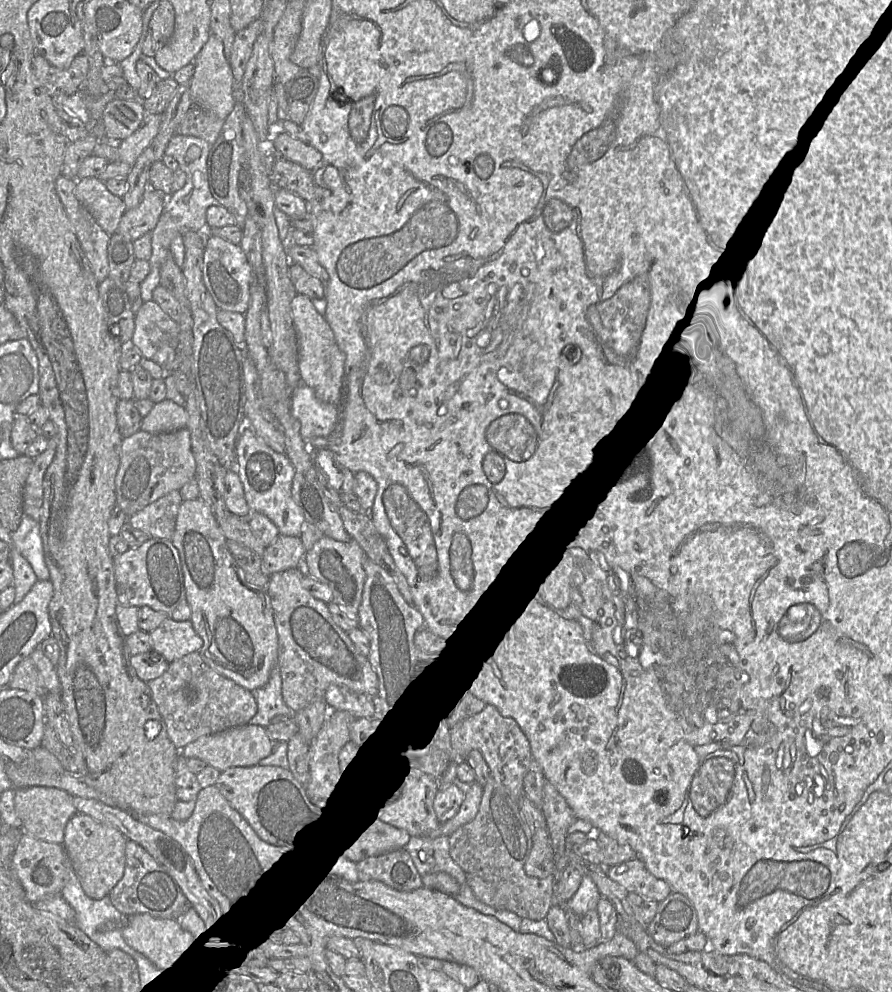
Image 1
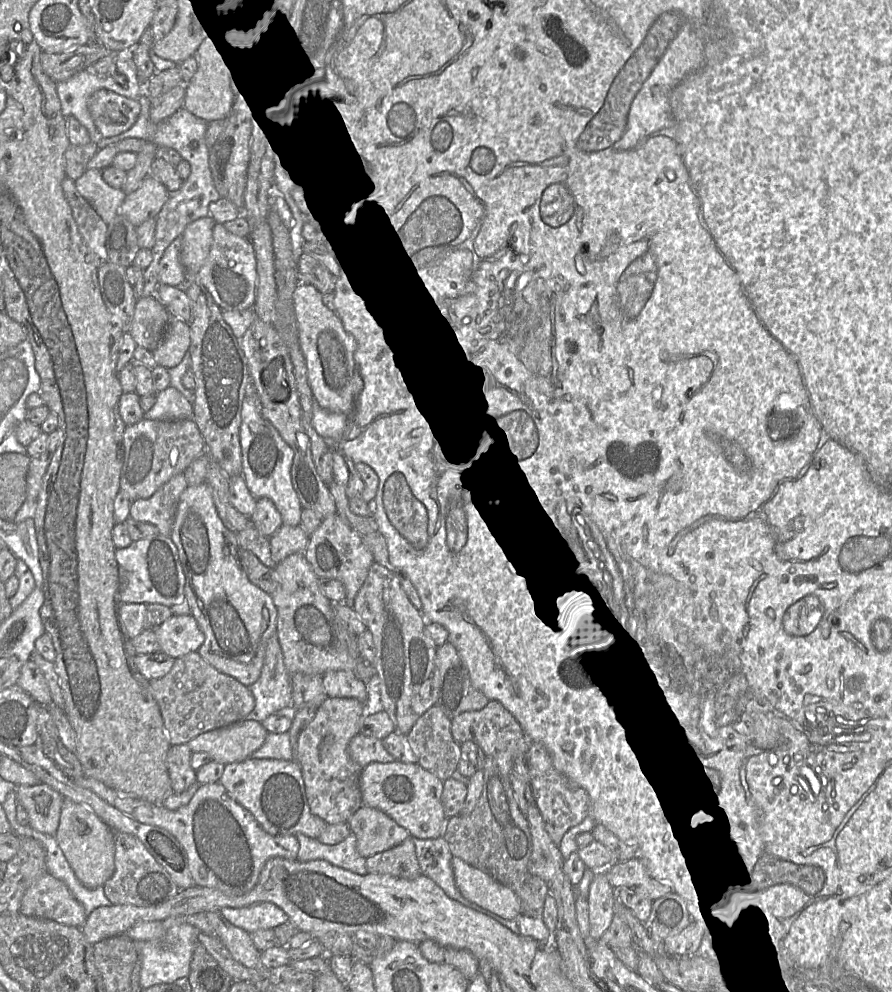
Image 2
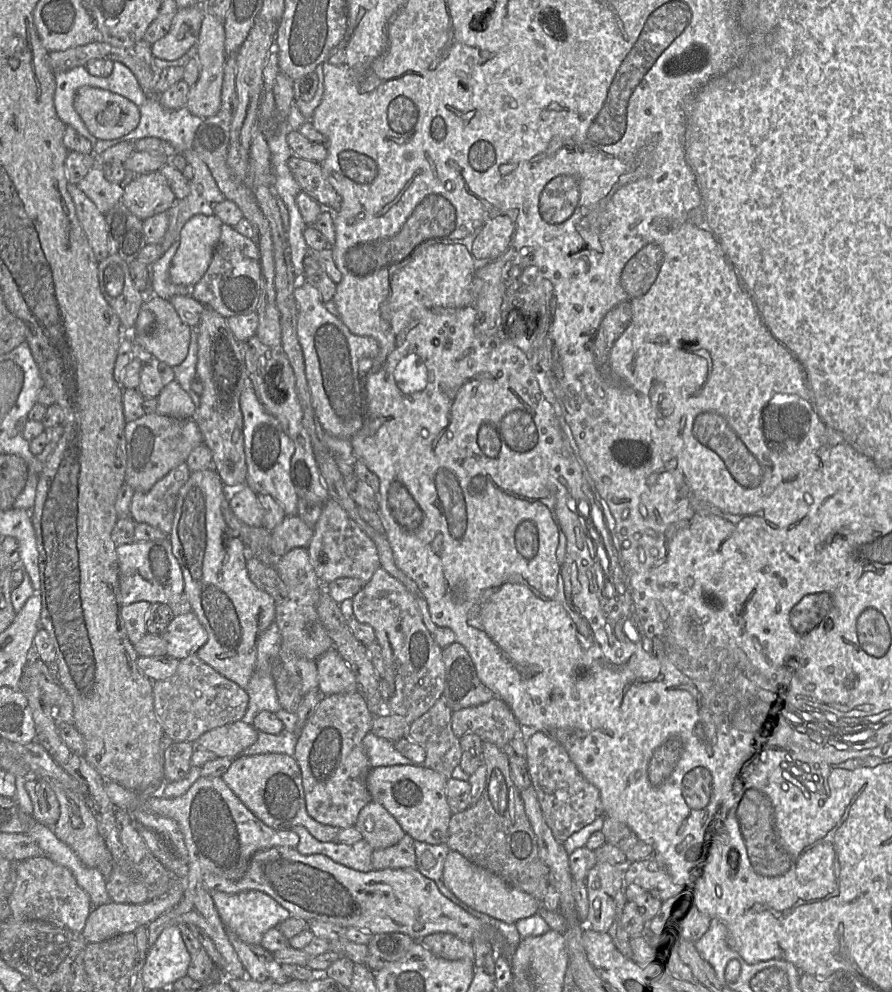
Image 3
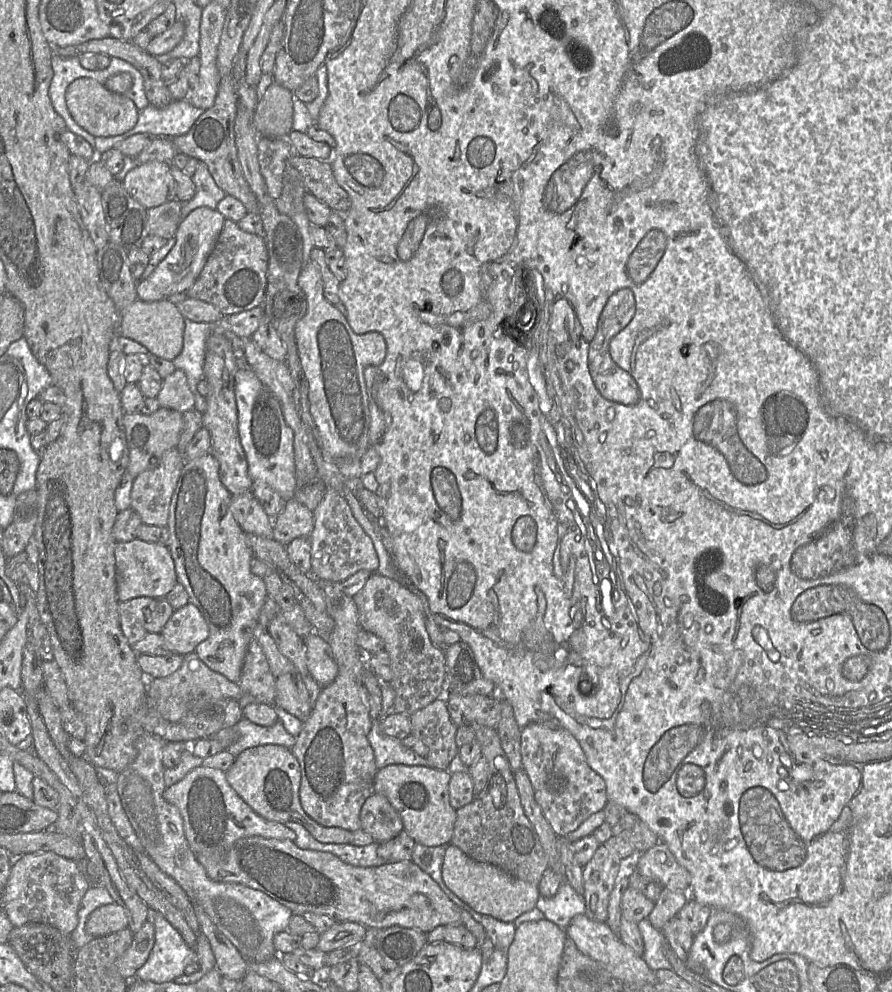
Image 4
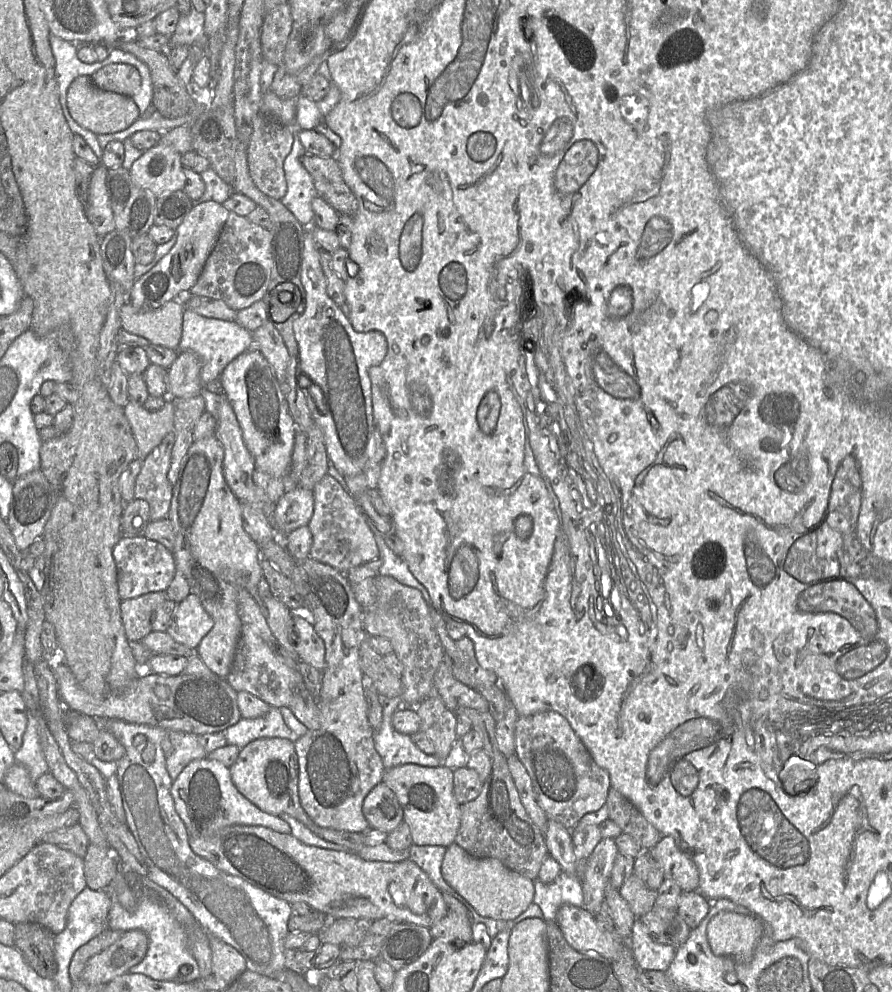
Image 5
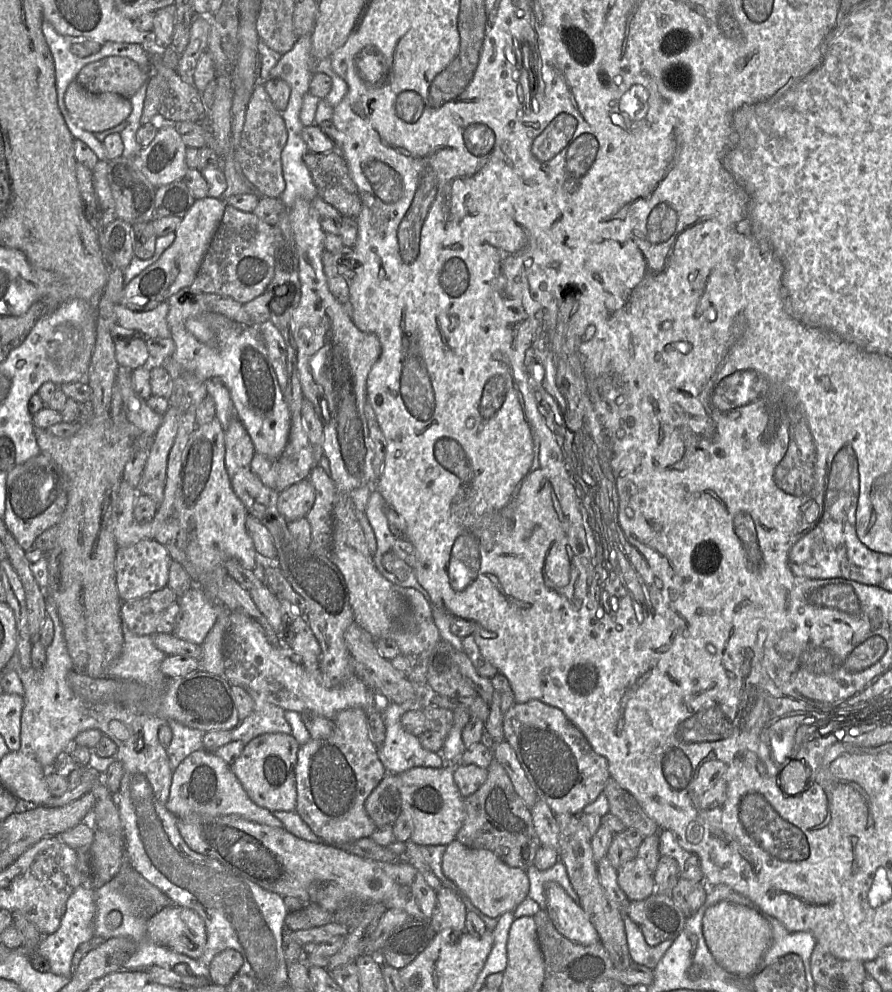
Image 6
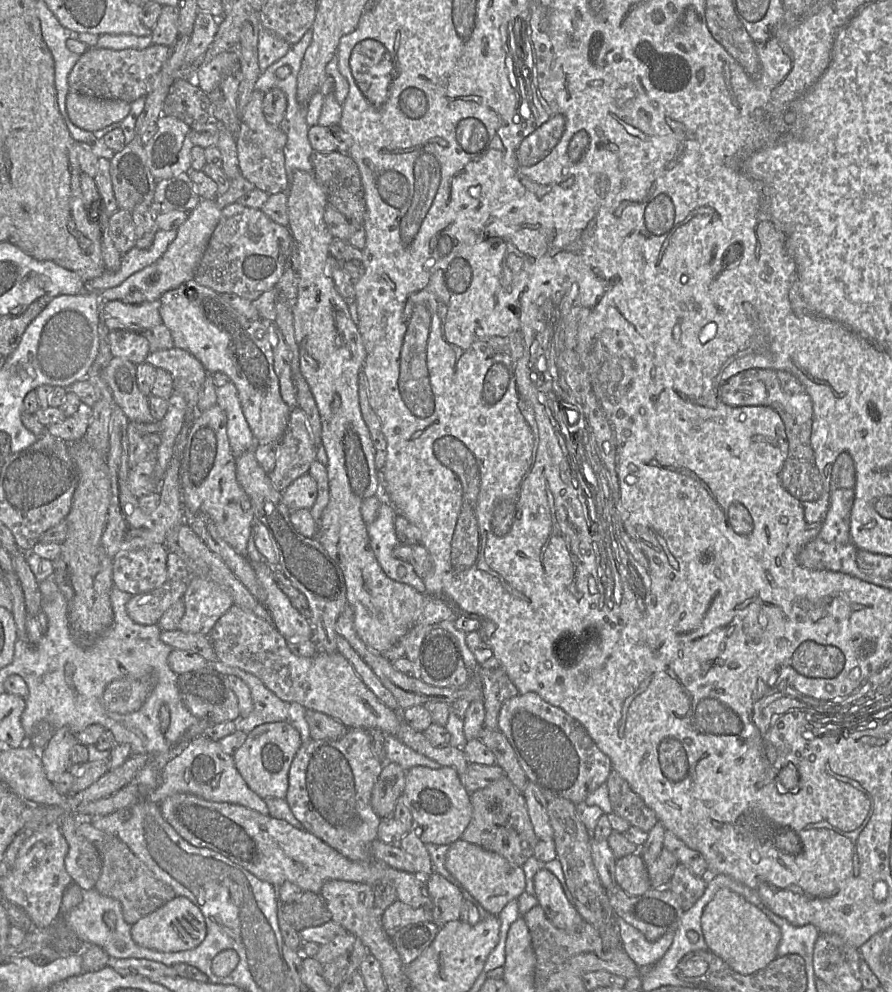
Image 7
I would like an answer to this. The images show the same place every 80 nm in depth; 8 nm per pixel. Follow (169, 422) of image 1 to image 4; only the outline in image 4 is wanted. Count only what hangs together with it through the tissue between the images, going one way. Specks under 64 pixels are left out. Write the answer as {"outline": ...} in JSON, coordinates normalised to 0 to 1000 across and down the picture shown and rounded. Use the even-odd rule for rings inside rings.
{"outline":[[[196,373],[183,384],[183,390],[175,400],[180,411],[207,416],[219,412],[219,400],[213,393],[209,377]]]}

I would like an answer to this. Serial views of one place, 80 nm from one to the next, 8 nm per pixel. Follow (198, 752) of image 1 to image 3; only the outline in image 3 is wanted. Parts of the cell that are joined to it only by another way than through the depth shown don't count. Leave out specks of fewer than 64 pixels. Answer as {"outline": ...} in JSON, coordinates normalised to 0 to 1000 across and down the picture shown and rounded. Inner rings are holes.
{"outline":[[[269,726],[234,736],[215,750],[219,755],[240,758],[243,763],[262,765],[284,751],[288,744],[288,735]]]}

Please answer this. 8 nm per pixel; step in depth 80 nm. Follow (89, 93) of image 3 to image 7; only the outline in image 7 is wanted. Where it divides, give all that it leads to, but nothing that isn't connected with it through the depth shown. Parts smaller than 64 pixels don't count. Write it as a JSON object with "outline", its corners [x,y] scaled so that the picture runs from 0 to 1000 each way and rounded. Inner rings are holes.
{"outline":[[[80,92],[75,95],[74,111],[80,123],[95,132],[107,133],[136,122],[147,106],[133,100],[113,100]]]}

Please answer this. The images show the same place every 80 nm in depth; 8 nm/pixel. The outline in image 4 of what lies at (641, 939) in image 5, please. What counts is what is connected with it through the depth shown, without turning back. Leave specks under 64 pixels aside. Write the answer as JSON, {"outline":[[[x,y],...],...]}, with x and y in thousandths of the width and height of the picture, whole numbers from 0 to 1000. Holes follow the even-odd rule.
{"outline":[[[726,925],[714,930],[722,950],[721,968],[731,978],[752,977],[746,964],[747,948],[741,939],[734,936]]]}

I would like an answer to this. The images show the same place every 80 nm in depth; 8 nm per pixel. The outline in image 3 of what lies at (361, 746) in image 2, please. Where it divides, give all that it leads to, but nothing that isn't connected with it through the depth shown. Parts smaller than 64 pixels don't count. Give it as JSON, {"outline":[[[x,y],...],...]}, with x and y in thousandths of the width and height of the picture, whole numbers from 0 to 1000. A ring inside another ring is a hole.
{"outline":[[[416,737],[409,741],[406,749],[417,774],[441,771],[465,771],[443,755],[442,748],[426,744]]]}

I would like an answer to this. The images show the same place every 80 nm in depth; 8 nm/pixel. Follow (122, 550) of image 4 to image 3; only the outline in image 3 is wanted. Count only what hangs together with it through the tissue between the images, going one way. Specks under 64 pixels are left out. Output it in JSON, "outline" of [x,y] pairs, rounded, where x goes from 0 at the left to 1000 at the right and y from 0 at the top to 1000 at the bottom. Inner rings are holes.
{"outline":[[[189,541],[132,549],[130,558],[133,568],[133,593],[137,610],[156,606],[165,606],[168,609],[191,609],[206,598],[205,578],[194,557]]]}

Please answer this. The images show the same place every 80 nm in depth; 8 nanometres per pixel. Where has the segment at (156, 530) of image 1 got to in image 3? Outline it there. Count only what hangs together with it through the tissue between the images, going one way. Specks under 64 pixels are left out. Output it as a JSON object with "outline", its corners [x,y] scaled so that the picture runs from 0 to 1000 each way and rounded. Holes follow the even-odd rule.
{"outline":[[[204,467],[167,495],[151,495],[146,510],[146,521],[152,527],[167,528],[189,539],[201,494],[210,486],[213,478],[210,467]]]}

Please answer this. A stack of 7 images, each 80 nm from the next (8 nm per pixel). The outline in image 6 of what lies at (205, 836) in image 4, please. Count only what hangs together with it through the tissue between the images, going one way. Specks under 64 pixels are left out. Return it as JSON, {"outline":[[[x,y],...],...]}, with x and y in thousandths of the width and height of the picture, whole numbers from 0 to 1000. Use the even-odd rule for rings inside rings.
{"outline":[[[230,754],[214,759],[193,778],[186,813],[200,825],[265,822],[290,831],[318,835],[317,830],[305,819],[287,811],[279,804],[259,771]]]}

